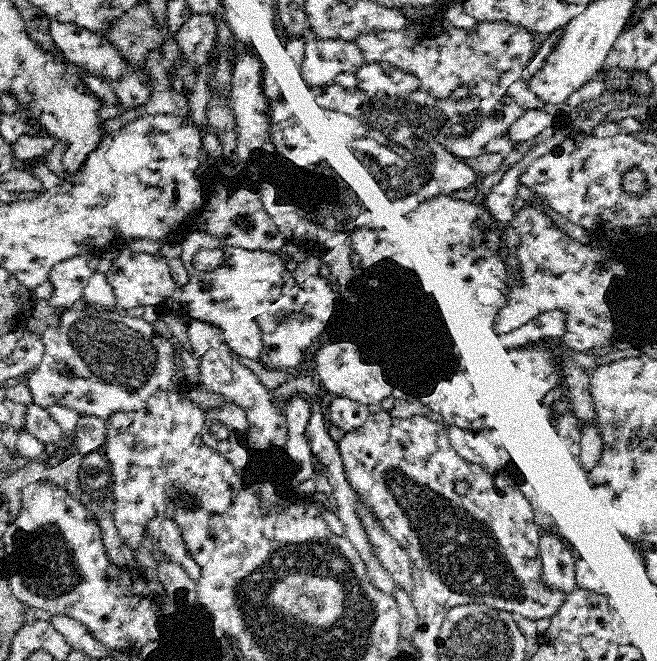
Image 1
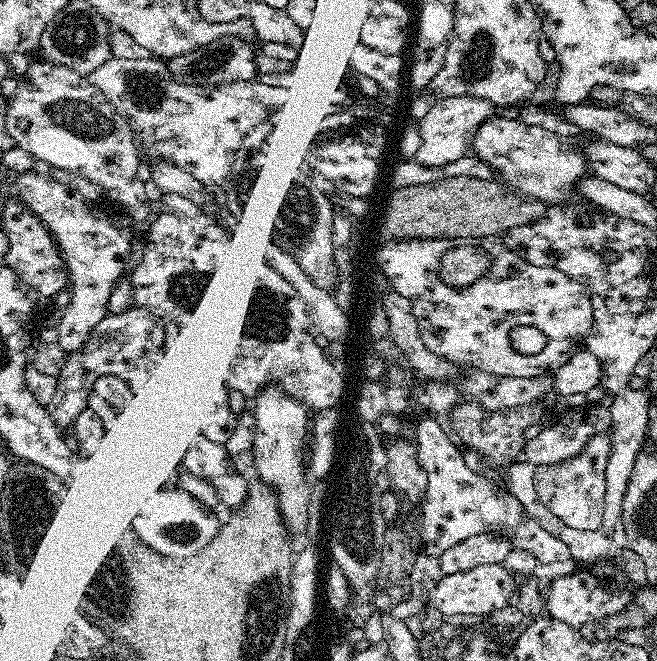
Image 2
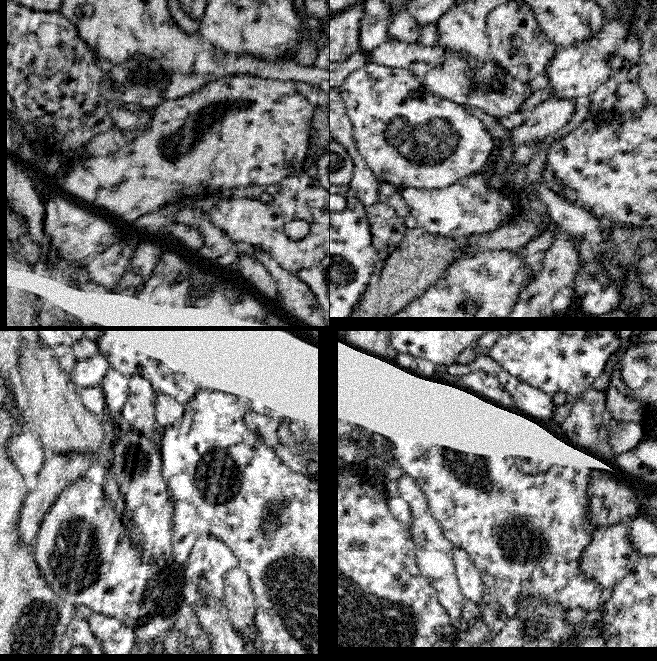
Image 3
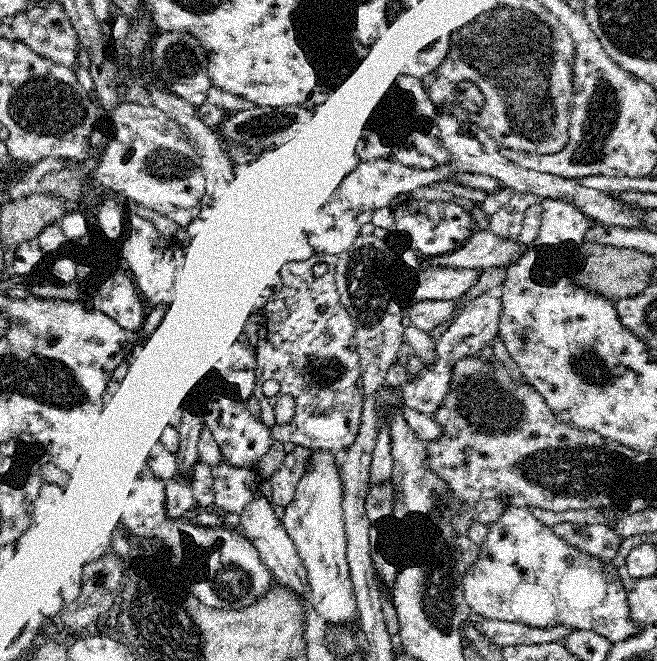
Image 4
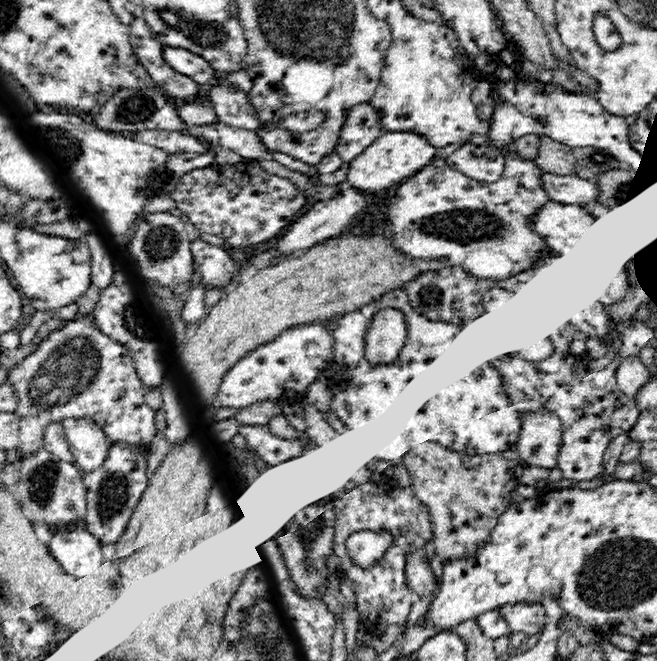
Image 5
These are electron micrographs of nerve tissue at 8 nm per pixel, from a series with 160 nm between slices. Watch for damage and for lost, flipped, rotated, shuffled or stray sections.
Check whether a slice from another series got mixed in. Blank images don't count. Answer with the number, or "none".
none

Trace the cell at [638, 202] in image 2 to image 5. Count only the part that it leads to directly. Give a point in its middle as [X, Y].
[588, 316]

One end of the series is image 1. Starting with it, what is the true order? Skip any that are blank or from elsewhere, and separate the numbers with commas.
1, 3, 5, 2, 4

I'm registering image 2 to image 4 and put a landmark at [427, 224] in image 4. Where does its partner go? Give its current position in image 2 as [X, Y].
[356, 157]

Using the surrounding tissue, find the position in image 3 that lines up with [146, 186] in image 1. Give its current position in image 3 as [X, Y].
[235, 134]

